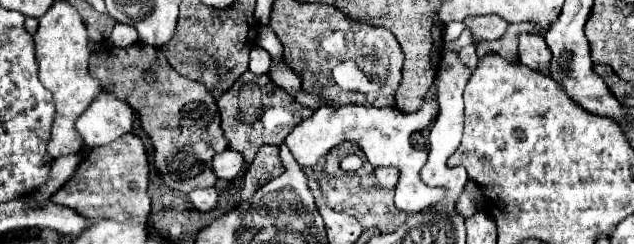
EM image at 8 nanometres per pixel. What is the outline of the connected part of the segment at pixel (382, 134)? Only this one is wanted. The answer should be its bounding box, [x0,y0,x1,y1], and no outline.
[285,85,447,213]

